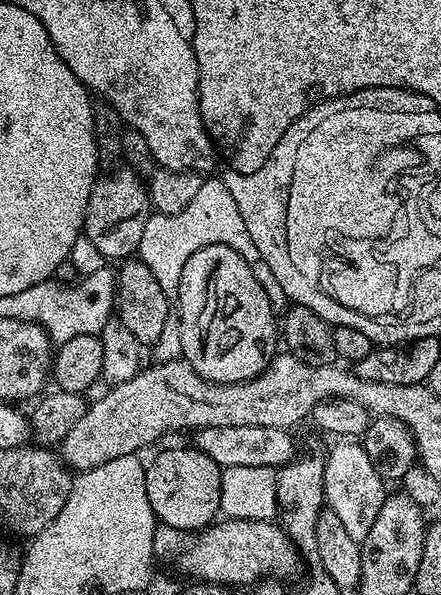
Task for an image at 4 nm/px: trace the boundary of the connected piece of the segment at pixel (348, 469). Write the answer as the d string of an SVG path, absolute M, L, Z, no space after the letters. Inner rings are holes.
M347 439L342 443L335 443L331 454L326 454L323 462L323 499L326 508L341 519L346 533L360 543L369 535L373 523L377 520L377 511L381 511L381 503L385 503L389 489L377 475L369 455L365 455L362 444Z

